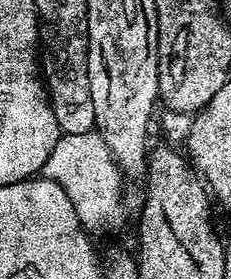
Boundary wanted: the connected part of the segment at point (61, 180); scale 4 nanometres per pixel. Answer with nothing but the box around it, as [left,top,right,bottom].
[41,130,124,234]

